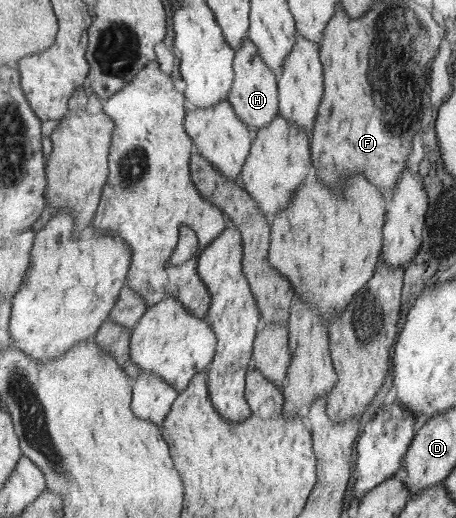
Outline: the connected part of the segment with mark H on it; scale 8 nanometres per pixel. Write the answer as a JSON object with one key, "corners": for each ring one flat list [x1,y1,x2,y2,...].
{"corners":[[248,36,244,38,244,47,236,51,234,68,236,80,233,81,228,100,240,115,240,119,244,120,255,134,259,129,270,125,270,122,280,113,279,78,261,56,259,47]]}

